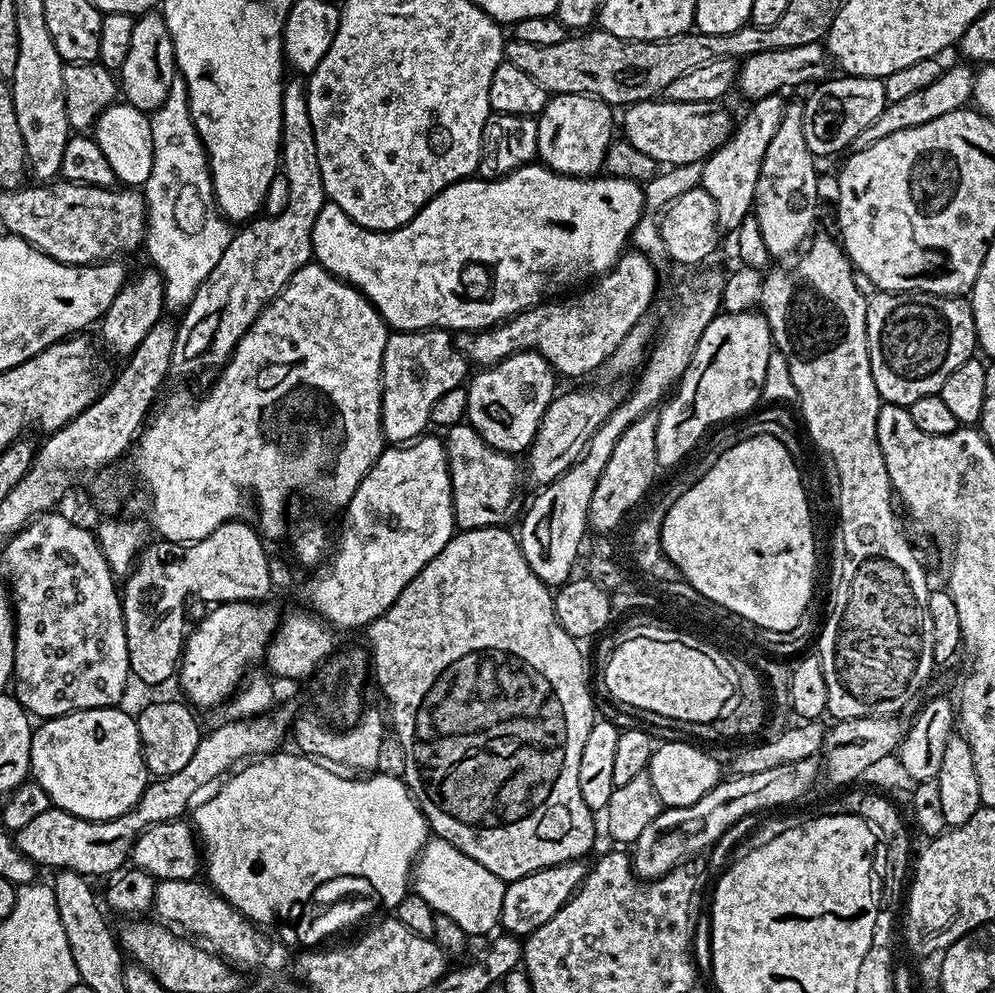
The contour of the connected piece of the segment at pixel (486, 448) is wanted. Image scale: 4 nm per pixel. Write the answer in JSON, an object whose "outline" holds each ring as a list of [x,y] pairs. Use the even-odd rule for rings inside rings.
{"outline":[[[467,422],[453,424],[447,429],[446,447],[457,529],[507,525],[516,508],[517,457],[490,446],[476,427]]]}

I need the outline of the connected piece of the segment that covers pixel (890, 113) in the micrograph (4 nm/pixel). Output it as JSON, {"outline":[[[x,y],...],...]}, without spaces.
{"outline":[[[959,62],[953,68],[945,67],[930,86],[925,86],[922,90],[917,90],[915,94],[909,94],[907,98],[901,98],[899,102],[885,103],[882,114],[854,138],[850,148],[852,152],[866,150],[866,146],[874,146],[878,138],[886,138],[889,134],[898,134],[898,130],[910,130],[910,126],[922,126],[925,122],[934,122],[934,118],[942,118],[942,114],[950,114],[954,110],[965,107],[973,99],[976,91],[976,78],[967,63]]]}

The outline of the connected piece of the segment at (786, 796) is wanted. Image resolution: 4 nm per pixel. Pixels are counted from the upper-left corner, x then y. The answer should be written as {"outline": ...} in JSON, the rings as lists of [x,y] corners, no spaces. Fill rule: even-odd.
{"outline":[[[811,756],[810,758],[802,758],[802,762],[786,762],[786,766],[773,766],[772,769],[762,770],[758,774],[742,774],[741,776],[732,774],[729,776],[729,780],[728,777],[721,779],[719,784],[714,785],[693,805],[681,808],[665,807],[658,814],[658,818],[654,818],[654,822],[650,822],[650,826],[646,826],[646,830],[642,830],[642,834],[638,834],[635,845],[630,852],[630,859],[641,880],[647,882],[656,880],[659,876],[665,876],[667,872],[673,872],[685,862],[691,861],[688,860],[691,856],[706,851],[711,844],[713,846],[719,845],[720,839],[739,820],[748,820],[755,812],[764,812],[767,808],[780,808],[783,804],[792,804],[795,800],[802,799],[815,786],[816,779],[821,779],[822,764],[816,756]]]}

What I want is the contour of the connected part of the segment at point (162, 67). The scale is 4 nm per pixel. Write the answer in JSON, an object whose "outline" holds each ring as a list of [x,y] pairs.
{"outline":[[[151,10],[137,15],[134,22],[134,34],[130,41],[130,54],[118,70],[118,88],[123,99],[138,110],[151,114],[166,102],[170,86],[178,79],[174,42],[168,33],[168,27],[159,11]]]}

